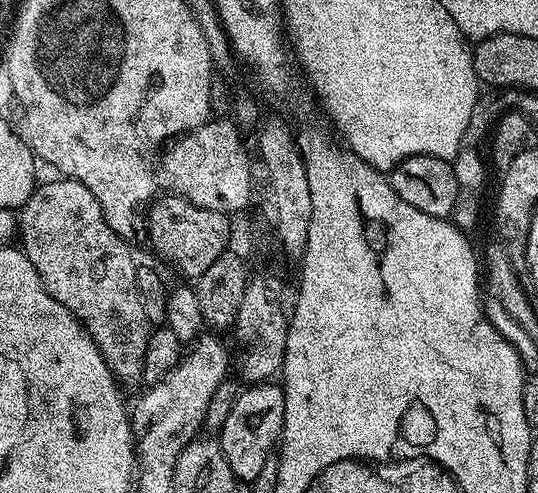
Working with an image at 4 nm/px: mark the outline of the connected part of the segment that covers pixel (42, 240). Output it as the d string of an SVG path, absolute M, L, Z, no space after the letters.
M57 178L49 184L41 183L18 212L18 244L38 270L46 290L70 314L80 319L90 338L96 343L108 367L125 385L139 381L144 375L144 355L150 323L139 298L135 281L137 261L132 261L129 241L121 238L104 220L104 211L94 194L84 184Z

